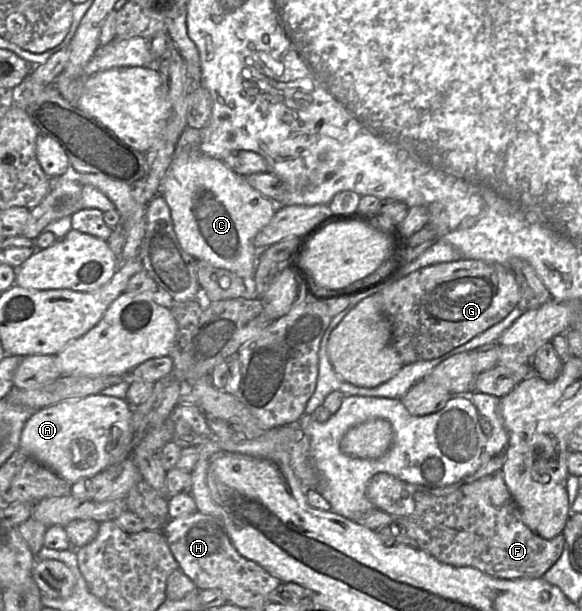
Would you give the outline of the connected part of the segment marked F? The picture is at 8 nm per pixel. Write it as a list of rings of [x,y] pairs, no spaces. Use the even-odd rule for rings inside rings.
[[[501,470],[465,484],[449,495],[434,496],[430,493],[417,492],[414,500],[415,509],[409,516],[395,517],[374,508],[365,514],[360,522],[373,530],[394,521],[403,523],[409,535],[415,540],[416,548],[429,553],[438,561],[455,567],[471,566],[501,579],[540,578],[559,559],[565,547],[565,538],[562,533],[553,539],[544,539],[534,534],[524,524]]]

